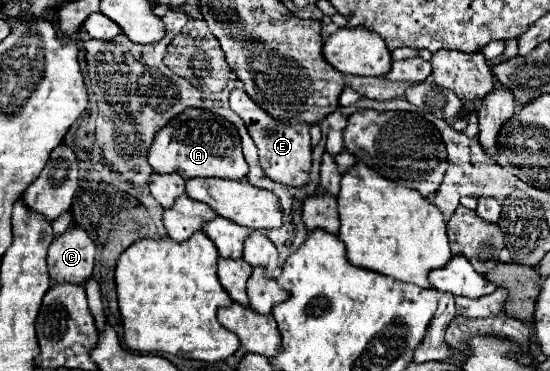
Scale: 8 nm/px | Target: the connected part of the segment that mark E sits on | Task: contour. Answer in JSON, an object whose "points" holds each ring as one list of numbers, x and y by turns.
{"points":[[237,82,235,90,229,96,231,108,243,118,255,146,259,148,259,162,265,170,265,174,281,184,287,186,303,186,309,182,309,170,311,170,311,138,309,138,309,126,307,124,285,124,279,120,273,120,257,102,249,98,249,94,243,90,243,84]]}

